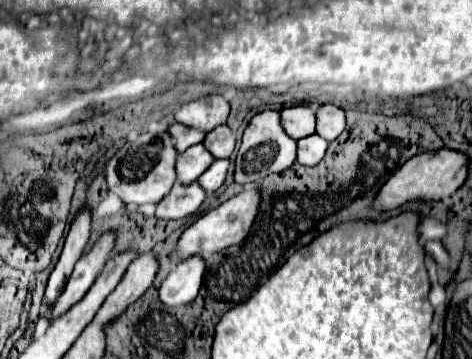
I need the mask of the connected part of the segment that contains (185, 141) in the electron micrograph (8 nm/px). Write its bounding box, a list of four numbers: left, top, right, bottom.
[169,123,207,153]

